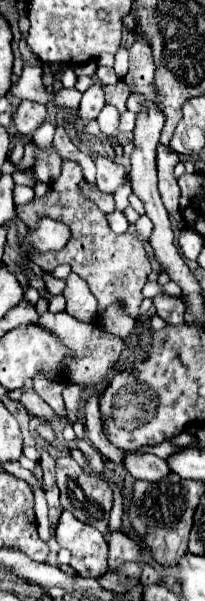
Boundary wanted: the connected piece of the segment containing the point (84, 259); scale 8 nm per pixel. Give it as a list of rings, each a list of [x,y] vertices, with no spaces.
[[[64,160],[62,162],[62,174],[60,178],[48,188],[44,198],[34,198],[32,202],[18,206],[18,216],[28,224],[34,226],[38,218],[50,216],[54,220],[60,220],[70,226],[72,234],[68,244],[60,252],[32,252],[32,260],[44,268],[44,270],[54,270],[60,264],[70,264],[72,272],[76,272],[86,284],[90,286],[92,294],[98,300],[98,312],[102,312],[108,304],[114,300],[124,300],[126,310],[132,318],[138,316],[138,306],[144,300],[142,296],[142,286],[148,280],[150,274],[150,260],[144,250],[144,244],[130,232],[116,234],[112,232],[106,214],[90,200],[86,200],[78,192],[78,184],[82,180],[82,168],[72,162]]]

